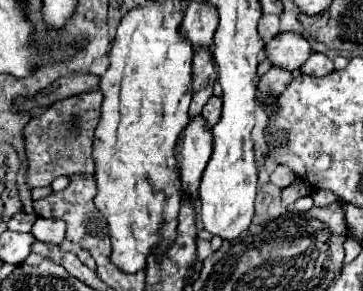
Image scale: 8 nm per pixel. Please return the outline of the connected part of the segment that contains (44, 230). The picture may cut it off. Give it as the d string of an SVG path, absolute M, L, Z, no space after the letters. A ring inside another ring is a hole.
M37 218L33 224L33 236L47 244L61 244L65 238L65 222L55 218Z

